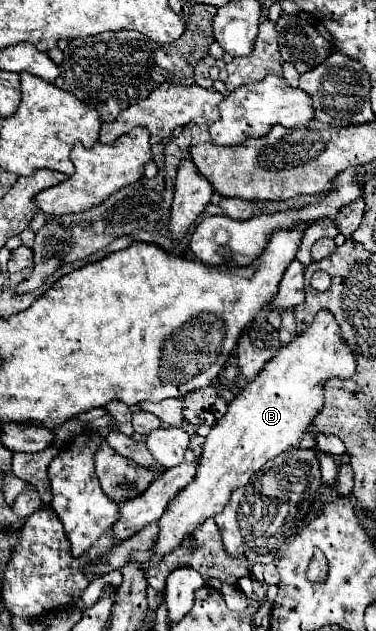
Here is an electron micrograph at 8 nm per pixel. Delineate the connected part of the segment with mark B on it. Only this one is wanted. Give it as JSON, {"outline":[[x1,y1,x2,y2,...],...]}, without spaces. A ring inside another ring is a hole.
{"outline":[[319,311,315,321,305,329,305,335,295,337,279,349,259,375,229,403,225,417,211,427,203,453,197,457,195,479,167,505,151,547,151,557,141,565,143,573,155,567,167,553,181,547,181,543,197,531,205,519,221,513,229,503,231,493,245,487,251,475,259,471,265,461,277,457,289,447,295,447,323,407,323,381,329,377,345,379,351,377,353,371,355,357,343,343,335,317,329,311]]}

